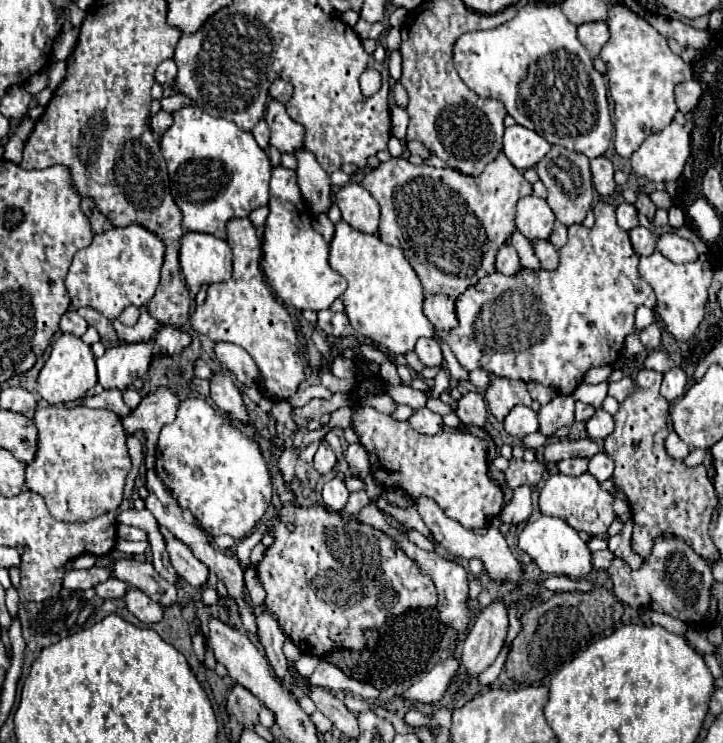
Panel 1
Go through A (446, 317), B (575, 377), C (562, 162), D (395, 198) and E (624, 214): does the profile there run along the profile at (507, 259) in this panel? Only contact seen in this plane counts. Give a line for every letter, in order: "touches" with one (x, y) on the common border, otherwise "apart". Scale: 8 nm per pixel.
A: apart
B: touches (509, 275)
C: apart
D: touches (497, 254)
E: apart

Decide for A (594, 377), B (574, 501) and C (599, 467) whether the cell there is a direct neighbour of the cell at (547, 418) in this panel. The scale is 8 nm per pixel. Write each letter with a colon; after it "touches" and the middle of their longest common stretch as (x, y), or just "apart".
A: apart
B: apart
C: apart

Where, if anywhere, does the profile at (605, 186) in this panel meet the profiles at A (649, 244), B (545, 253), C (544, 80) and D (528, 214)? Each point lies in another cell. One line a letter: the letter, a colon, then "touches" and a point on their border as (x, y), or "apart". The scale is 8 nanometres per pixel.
A: apart
B: apart
C: touches (597, 157)
D: apart

